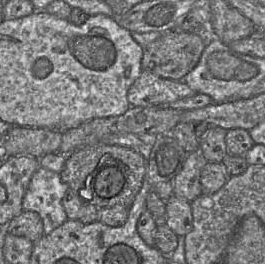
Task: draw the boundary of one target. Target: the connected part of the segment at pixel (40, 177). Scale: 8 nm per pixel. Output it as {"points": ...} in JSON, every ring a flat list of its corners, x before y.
{"points":[[40,166,33,174,22,206,23,210,35,211,41,216,45,235,68,220,62,205,68,190,59,173]]}

